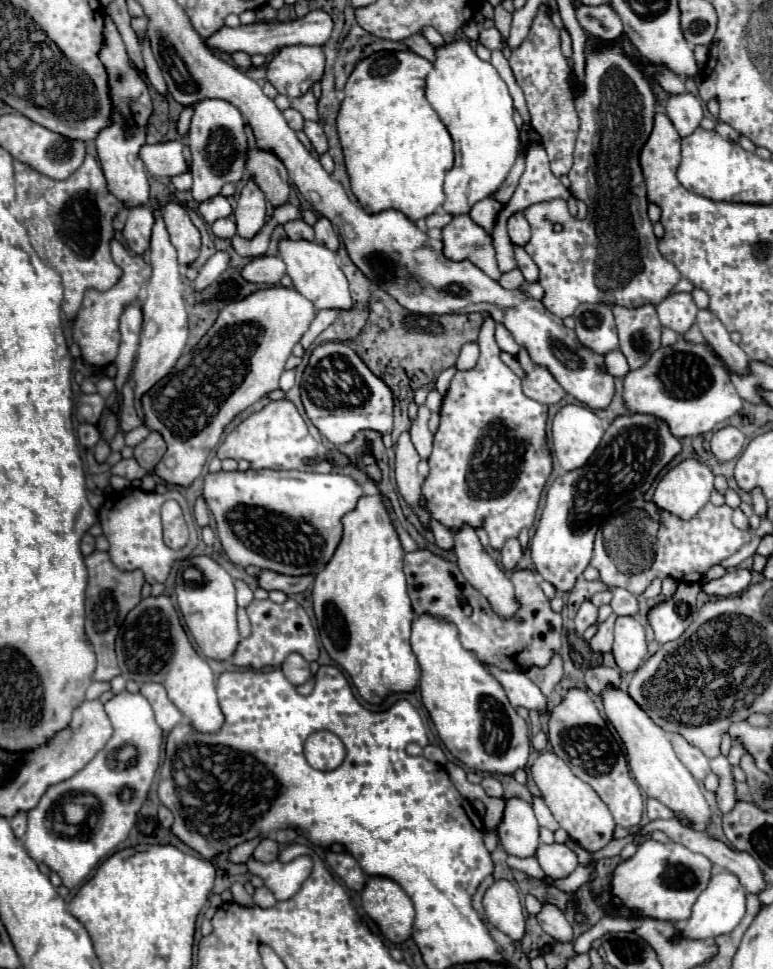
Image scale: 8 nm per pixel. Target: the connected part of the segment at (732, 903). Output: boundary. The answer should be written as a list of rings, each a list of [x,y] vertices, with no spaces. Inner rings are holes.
[[[720,872],[710,878],[708,888],[694,902],[690,920],[686,920],[686,924],[680,928],[680,932],[682,932],[682,936],[686,936],[690,940],[716,938],[716,936],[732,932],[738,926],[738,922],[742,920],[744,912],[746,912],[746,888],[742,888],[742,884],[738,882],[738,878],[732,872]]]

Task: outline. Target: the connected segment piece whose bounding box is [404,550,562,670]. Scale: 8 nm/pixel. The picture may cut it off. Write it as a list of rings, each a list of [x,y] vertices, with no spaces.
[[[416,550],[416,552],[406,554],[404,556],[404,574],[408,580],[408,594],[410,594],[416,616],[430,614],[430,616],[438,616],[440,620],[450,620],[452,624],[456,624],[462,646],[466,650],[474,652],[476,658],[480,658],[486,664],[498,666],[502,670],[528,670],[530,666],[546,666],[550,662],[550,658],[560,650],[562,616],[550,608],[550,602],[546,600],[544,592],[538,586],[538,576],[532,574],[530,570],[512,572],[512,584],[516,586],[516,598],[522,604],[522,608],[516,612],[516,616],[512,620],[498,618],[498,614],[492,612],[490,602],[466,582],[462,572],[458,570],[458,566],[440,556],[434,556],[430,550]]]

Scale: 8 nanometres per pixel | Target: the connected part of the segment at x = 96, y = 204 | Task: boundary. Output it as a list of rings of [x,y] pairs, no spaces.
[[[90,154],[68,180],[52,180],[16,160],[14,188],[16,198],[12,202],[12,214],[26,226],[40,260],[52,266],[62,278],[64,300],[60,308],[63,318],[76,320],[84,292],[88,288],[110,290],[122,274],[110,254],[110,240],[114,238],[112,218],[122,208],[122,202],[108,192],[102,168]]]

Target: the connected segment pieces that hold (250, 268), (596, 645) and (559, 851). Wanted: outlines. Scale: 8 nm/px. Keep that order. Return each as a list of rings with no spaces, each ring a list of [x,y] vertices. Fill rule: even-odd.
[[[258,256],[242,270],[242,276],[248,282],[280,284],[280,278],[286,274],[286,264],[278,256]]]
[[[610,614],[610,618],[604,624],[600,624],[596,636],[590,640],[590,648],[594,652],[606,654],[606,652],[612,650],[612,638],[614,638],[612,636],[612,628],[614,628],[614,620],[616,620],[616,614]]]
[[[540,844],[536,850],[536,858],[546,872],[546,876],[558,880],[572,874],[578,866],[578,856],[566,844]]]

